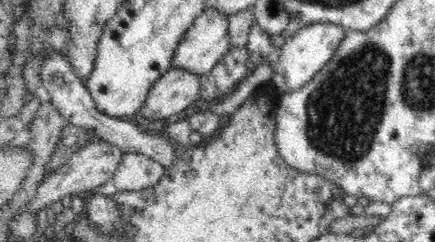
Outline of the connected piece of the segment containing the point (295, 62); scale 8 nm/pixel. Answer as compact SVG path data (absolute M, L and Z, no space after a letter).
M316 23L303 25L296 34L286 39L282 46L280 59L274 67L271 82L282 94L301 89L313 76L316 76L334 57L341 46L346 30L336 24Z

